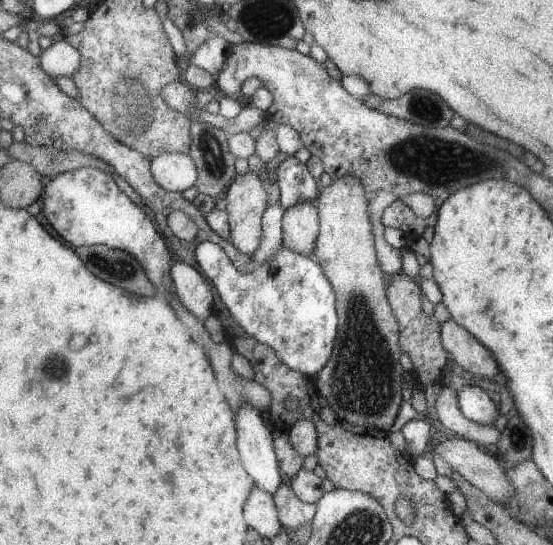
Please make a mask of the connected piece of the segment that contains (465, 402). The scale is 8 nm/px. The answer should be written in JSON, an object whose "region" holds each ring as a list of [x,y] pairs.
{"region":[[[479,386],[457,387],[459,410],[477,426],[493,426],[499,416],[499,406]]]}

